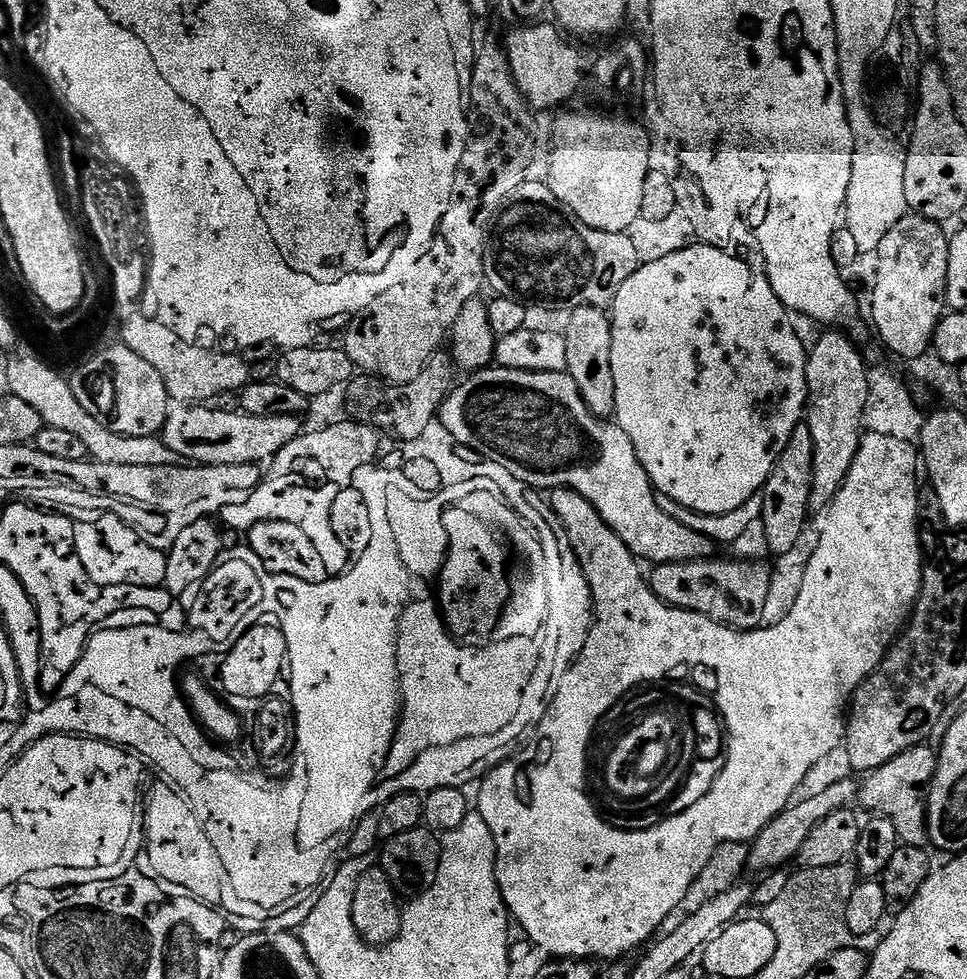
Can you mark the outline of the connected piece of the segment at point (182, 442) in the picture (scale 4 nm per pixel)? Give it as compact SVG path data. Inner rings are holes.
M192 406L186 410L188 412L185 416L173 413L170 422L164 425L162 431L163 443L181 459L197 465L236 465L243 467L246 464L259 465L272 456L273 458L277 457L290 441L295 440L294 430L296 430L296 425L300 420L293 415L261 416L259 414L247 414L244 412L236 414L234 412L224 412L220 409Z

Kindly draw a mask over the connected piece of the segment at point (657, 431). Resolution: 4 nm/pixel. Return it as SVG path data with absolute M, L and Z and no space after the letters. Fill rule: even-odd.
M694 248L680 252L680 255L668 256L668 259L661 260L653 267L644 264L621 288L615 308L616 320L614 319L611 325L612 350L609 354L609 362L612 364L615 423L619 424L620 429L630 438L636 457L640 459L640 465L646 470L657 493L672 498L678 506L699 515L730 514L763 489L768 475L776 469L780 455L786 450L794 430L801 427L805 419L809 353L806 346L804 350L804 344L792 325L793 313L784 307L778 294L774 294L763 271L755 272L749 268L745 259L737 255L721 256L719 251L714 252L708 248Z

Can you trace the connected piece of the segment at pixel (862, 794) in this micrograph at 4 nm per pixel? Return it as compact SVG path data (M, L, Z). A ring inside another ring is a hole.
M928 746L912 748L908 752L898 754L890 762L886 762L876 771L867 773L864 782L859 785L858 800L869 808L870 813L877 817L887 817L899 829L905 845L923 845L928 838L926 823L926 796L922 791L931 785L936 777L937 753L928 749Z

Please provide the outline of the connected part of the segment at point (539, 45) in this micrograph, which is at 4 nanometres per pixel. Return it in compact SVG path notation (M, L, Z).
M536 22L531 25L533 28L520 28L510 33L506 57L516 87L529 105L552 108L579 93L583 62L579 47L571 39L563 40L559 27L547 28L542 23Z

